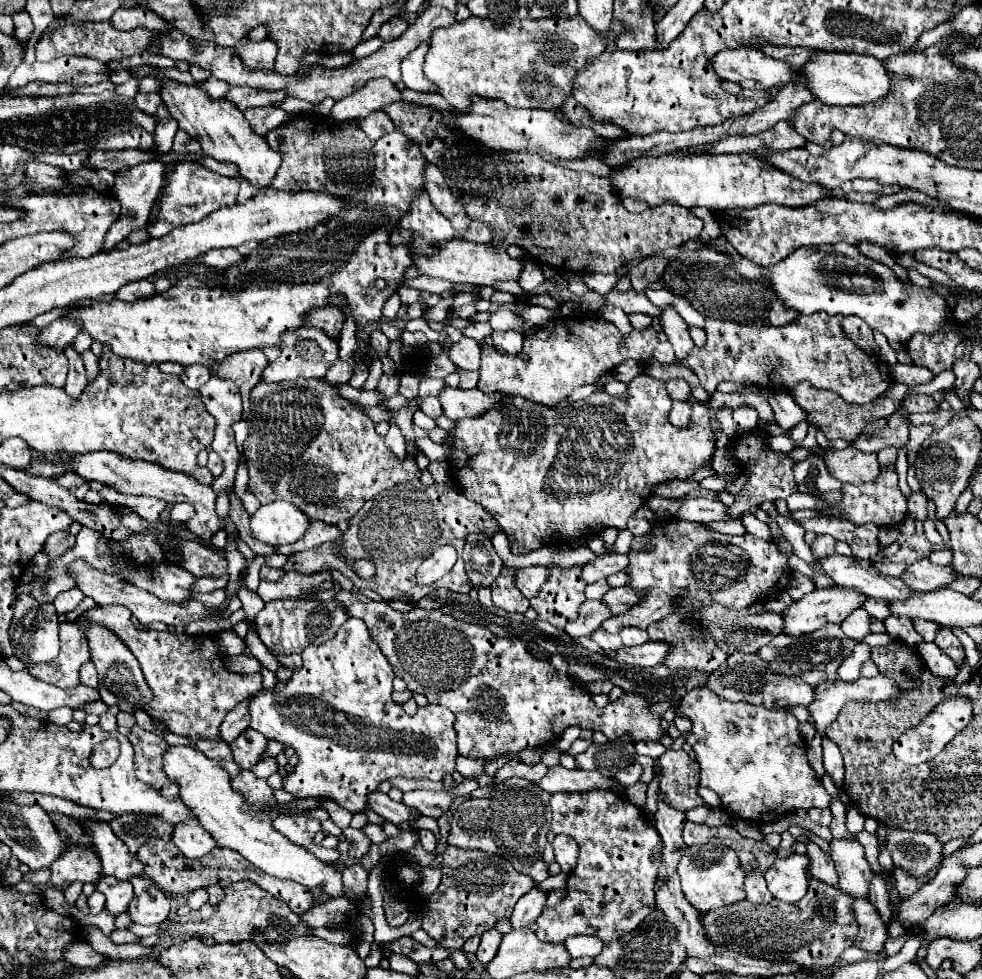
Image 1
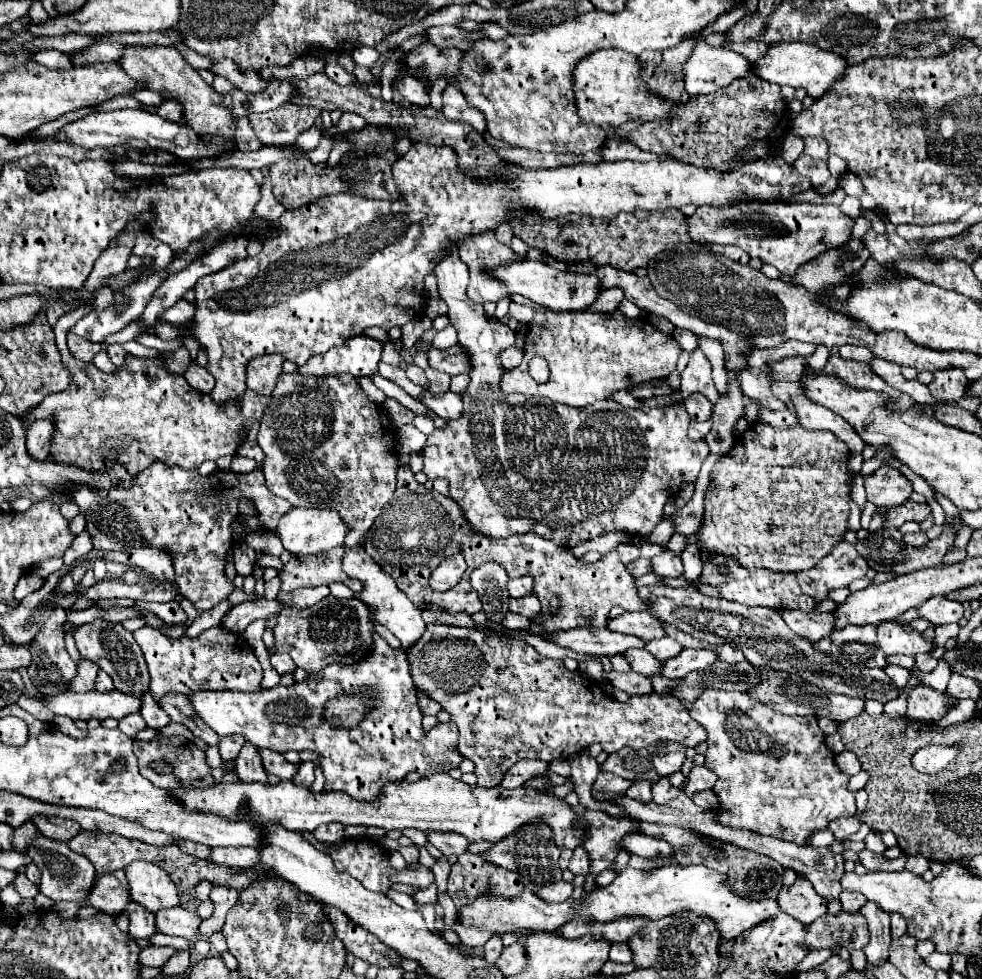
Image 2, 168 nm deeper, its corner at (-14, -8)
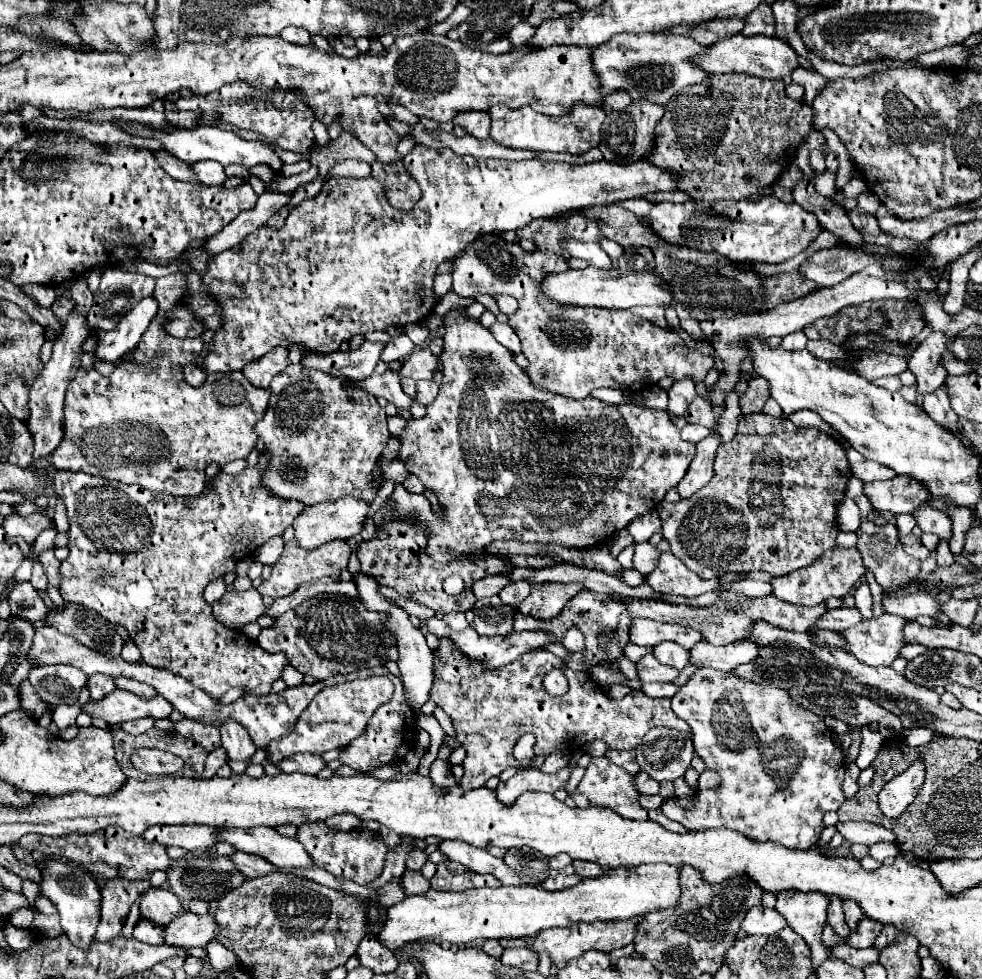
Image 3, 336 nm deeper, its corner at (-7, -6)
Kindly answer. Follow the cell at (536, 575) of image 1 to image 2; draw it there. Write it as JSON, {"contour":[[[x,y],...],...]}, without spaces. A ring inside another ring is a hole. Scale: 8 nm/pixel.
{"contour":[[[524,576],[524,578],[510,580],[510,582],[508,582],[508,592],[510,592],[510,596],[514,596],[514,598],[522,598],[522,596],[534,594],[534,578]]]}

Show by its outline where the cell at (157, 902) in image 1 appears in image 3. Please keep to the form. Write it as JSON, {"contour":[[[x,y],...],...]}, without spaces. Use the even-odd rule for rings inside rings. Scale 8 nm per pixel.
{"contour":[[[187,912],[187,916],[179,916],[171,928],[165,928],[165,944],[179,946],[179,948],[205,948],[211,940],[215,940],[219,934],[219,926],[213,916],[197,916]]]}

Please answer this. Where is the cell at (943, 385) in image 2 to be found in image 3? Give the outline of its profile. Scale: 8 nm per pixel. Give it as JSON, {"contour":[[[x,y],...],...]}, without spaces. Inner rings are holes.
{"contour":[[[943,386],[939,390],[923,396],[923,408],[931,416],[931,420],[935,420],[939,426],[943,426],[945,430],[949,430],[955,436],[959,434],[959,416],[955,416],[955,412],[947,400],[947,392],[943,392]]]}

